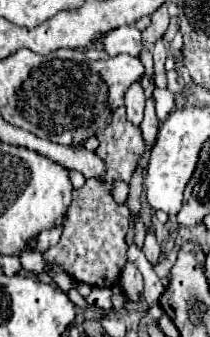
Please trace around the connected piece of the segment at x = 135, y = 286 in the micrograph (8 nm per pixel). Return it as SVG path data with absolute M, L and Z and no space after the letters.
M130 261L126 263L120 281L122 281L122 287L124 287L128 299L138 301L138 295L142 291L142 273L138 271L138 267L134 267L134 263L130 263Z

